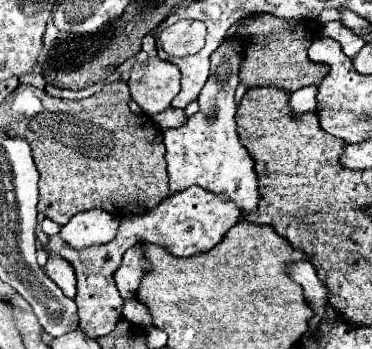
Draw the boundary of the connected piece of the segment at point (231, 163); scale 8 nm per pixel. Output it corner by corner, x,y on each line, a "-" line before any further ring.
237,37
225,39
219,49
211,55
211,75
197,99
199,111
187,119
179,129
167,129
163,133
163,143
167,147
167,175
169,175
169,195
187,189
191,185
203,187
215,195
227,197
233,201
239,211
251,213
257,211
259,201
259,177
255,171
255,161
249,151
241,145
237,137
235,123
235,103
233,95
239,85
239,65
241,49
245,43

